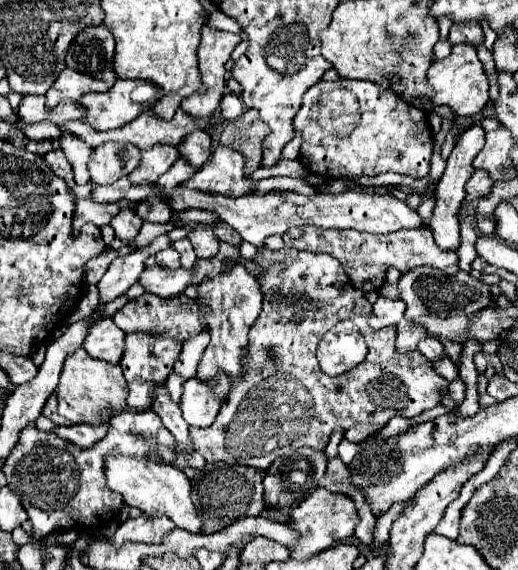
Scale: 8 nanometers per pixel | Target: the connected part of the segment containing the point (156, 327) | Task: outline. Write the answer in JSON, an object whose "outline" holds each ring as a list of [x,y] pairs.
{"outline":[[[144,292],[140,298],[128,302],[126,306],[122,306],[112,320],[116,322],[116,326],[124,332],[168,332],[168,336],[174,336],[178,340],[186,340],[188,336],[200,332],[202,322],[200,322],[200,310],[202,304],[196,302],[194,298],[188,296],[174,296],[174,298],[160,298],[156,294],[148,294]]]}

